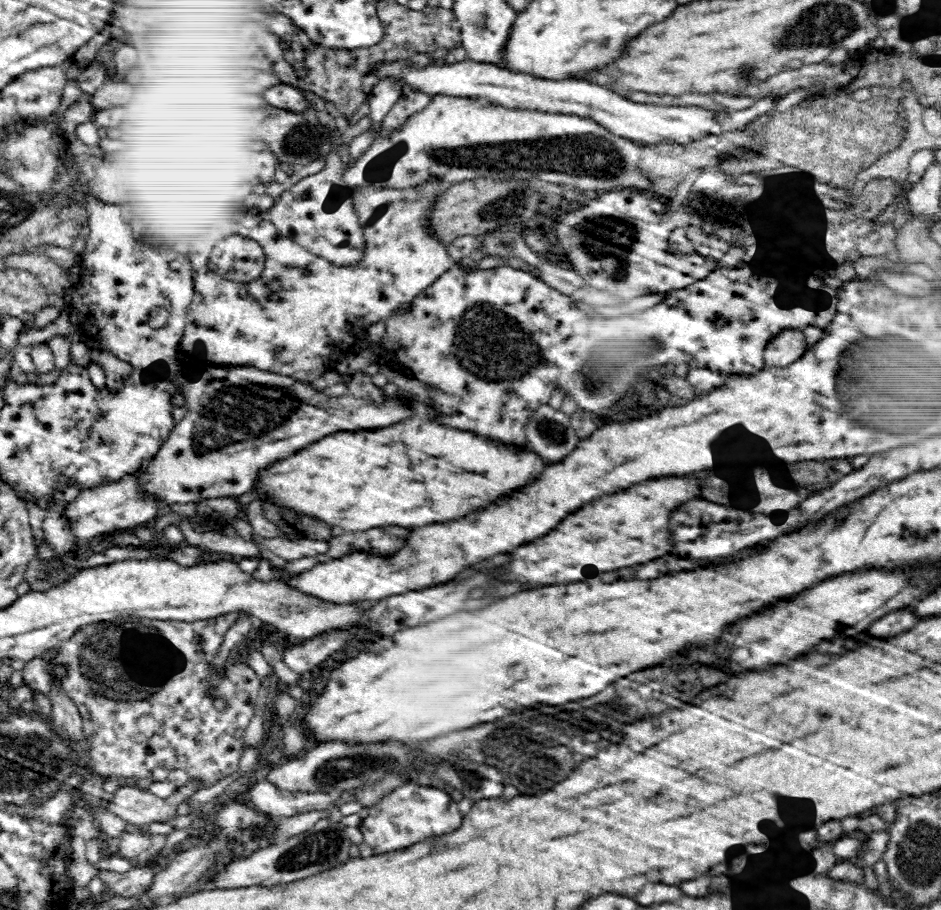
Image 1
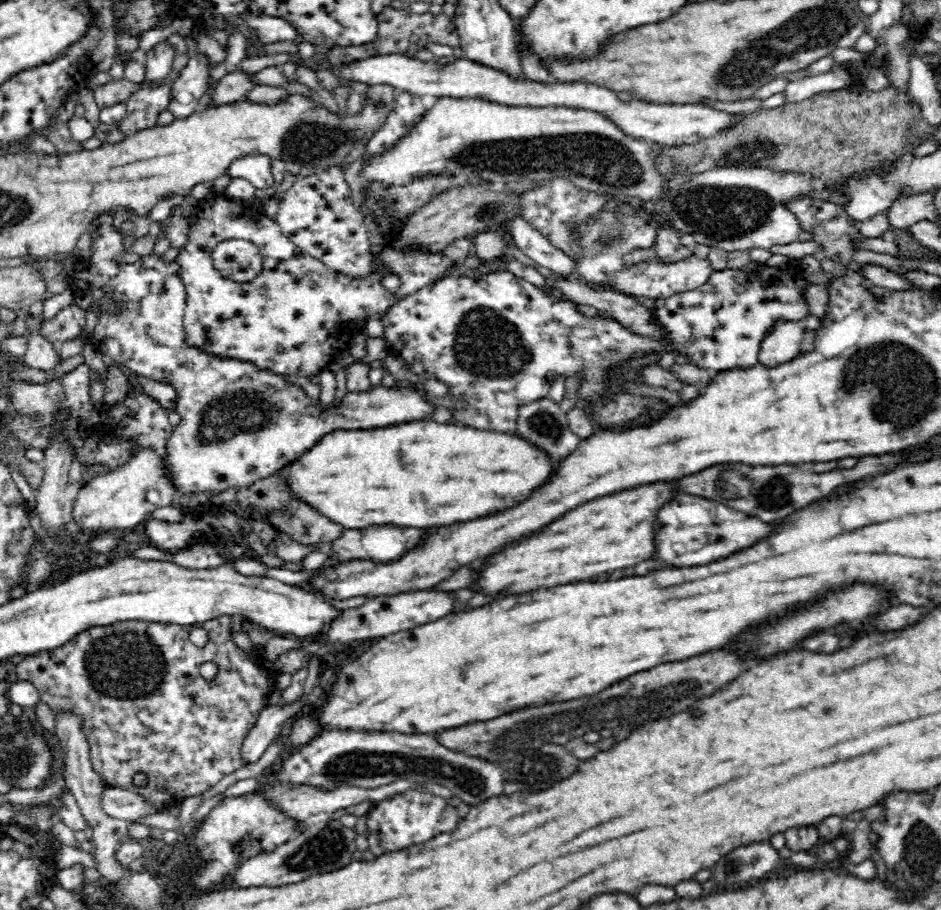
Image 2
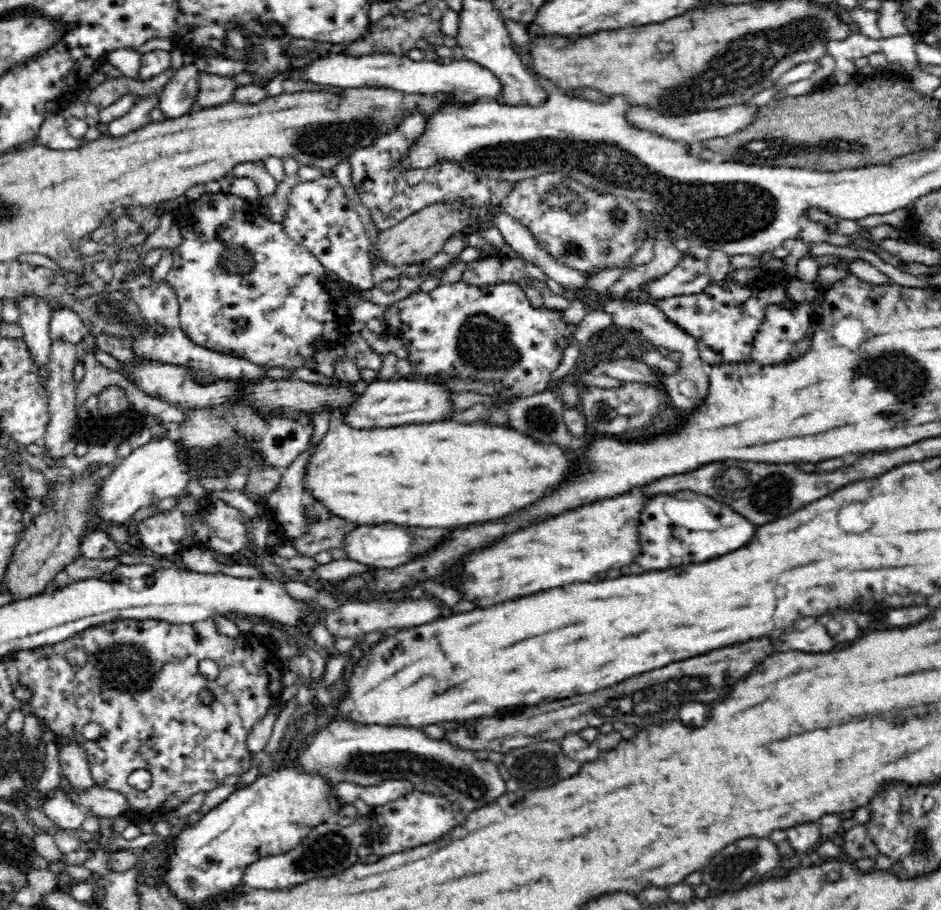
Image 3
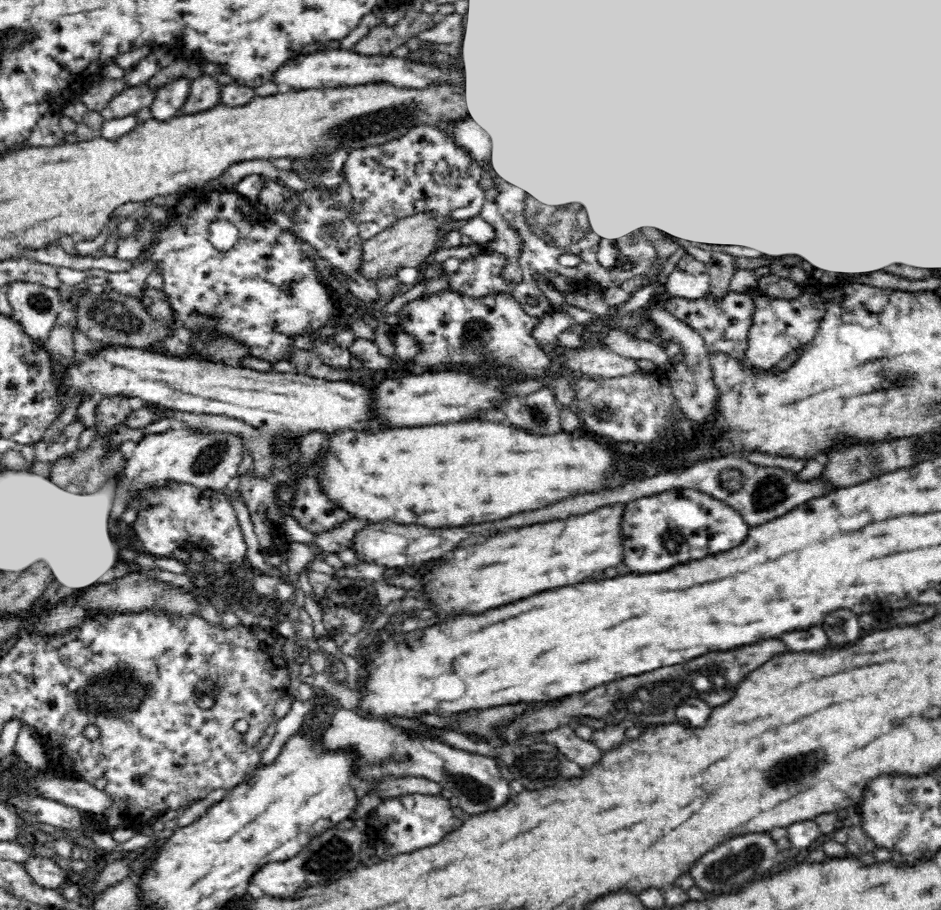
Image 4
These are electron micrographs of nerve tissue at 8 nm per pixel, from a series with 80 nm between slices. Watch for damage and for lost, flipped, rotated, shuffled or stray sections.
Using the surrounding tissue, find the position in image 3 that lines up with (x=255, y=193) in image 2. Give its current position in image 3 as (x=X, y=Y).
(x=255, y=193)

